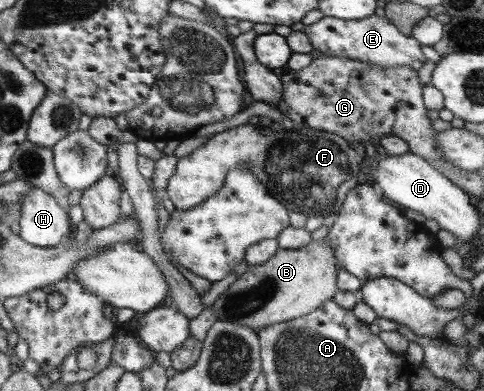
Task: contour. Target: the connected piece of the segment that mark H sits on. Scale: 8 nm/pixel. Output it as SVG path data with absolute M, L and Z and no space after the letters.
M32 187L29 193L25 194L24 204L22 204L22 211L20 219L18 220L20 227L19 235L30 244L40 248L52 248L64 242L75 230L71 225L71 217L69 212L66 212L60 204L58 199L54 198L41 188Z

